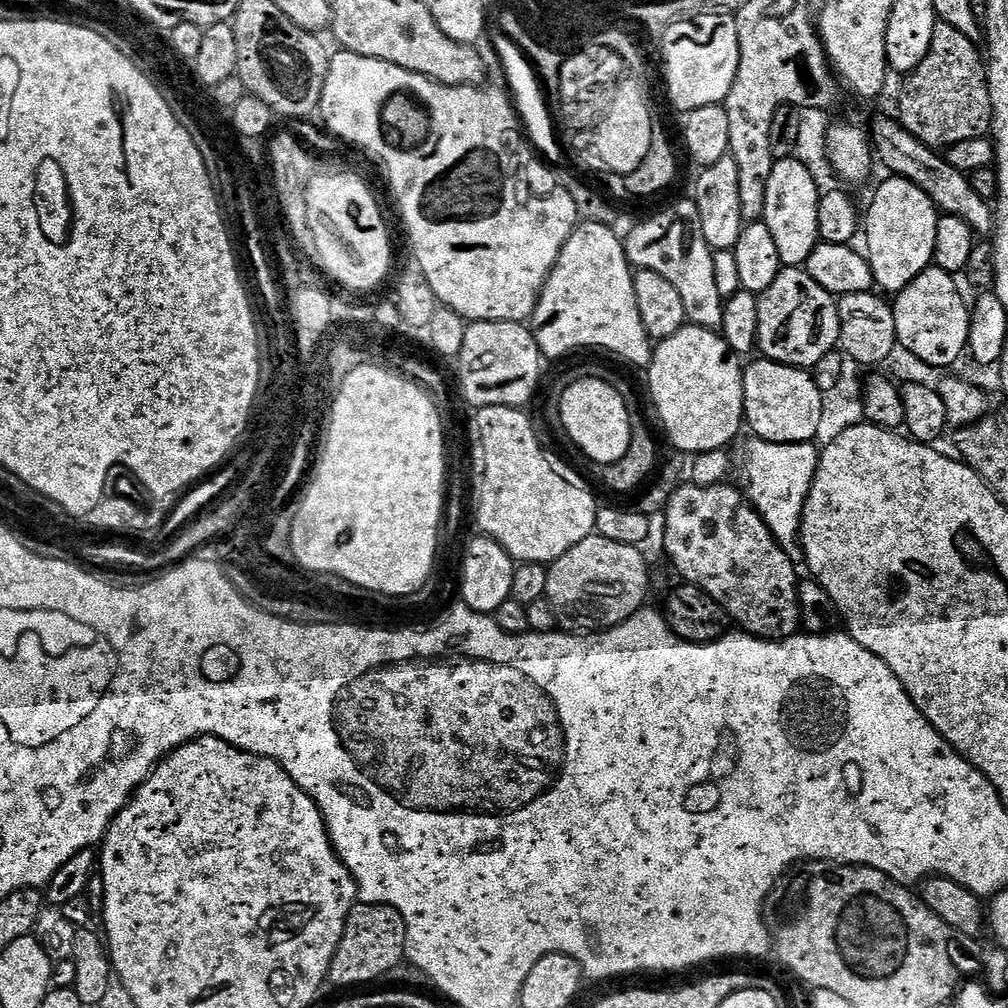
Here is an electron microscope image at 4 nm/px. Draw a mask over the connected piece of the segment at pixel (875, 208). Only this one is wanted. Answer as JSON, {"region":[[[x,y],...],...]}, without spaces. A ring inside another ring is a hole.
{"region":[[[897,174],[892,178],[877,190],[868,212],[866,208],[866,252],[870,257],[875,283],[879,287],[881,284],[891,294],[898,294],[935,261],[941,213],[936,203],[914,182]]]}

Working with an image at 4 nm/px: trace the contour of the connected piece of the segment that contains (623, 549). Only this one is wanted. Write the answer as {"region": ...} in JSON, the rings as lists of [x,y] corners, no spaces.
{"region":[[[599,534],[587,536],[551,565],[547,595],[562,604],[579,631],[597,632],[616,628],[640,612],[647,603],[650,570],[642,551],[641,547]]]}

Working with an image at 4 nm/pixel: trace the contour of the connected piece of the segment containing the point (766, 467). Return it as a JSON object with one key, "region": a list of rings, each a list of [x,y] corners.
{"region":[[[755,438],[749,441],[738,462],[738,468],[746,482],[746,494],[775,539],[785,551],[792,552],[798,546],[804,509],[819,468],[819,447],[816,448],[817,445],[812,442],[768,443]]]}

